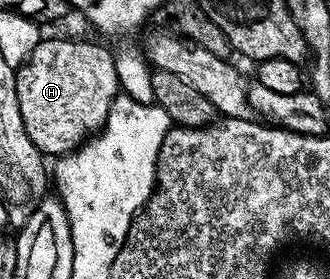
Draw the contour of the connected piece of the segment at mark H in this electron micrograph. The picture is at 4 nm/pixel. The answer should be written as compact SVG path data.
M41 38L38 44L22 63L16 69L17 74L17 97L19 98L19 114L23 118L23 130L27 130L27 138L31 138L31 142L39 149L42 157L60 158L68 156L71 152L76 152L86 140L90 139L94 134L100 133L101 128L105 124L107 114L111 110L113 100L119 94L119 85L117 82L117 61L114 53L109 53L101 44L92 44L89 40L47 40Z

